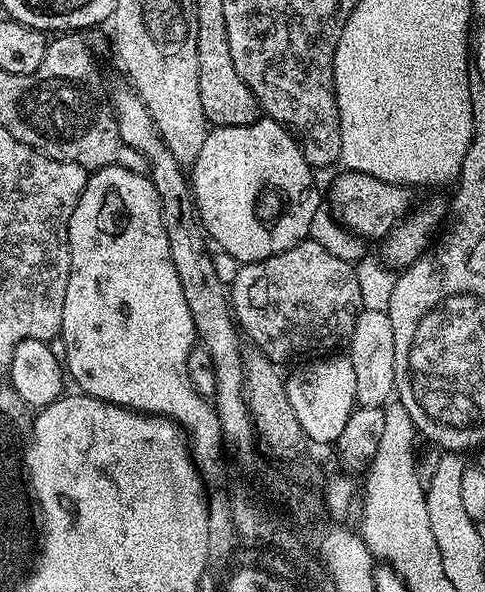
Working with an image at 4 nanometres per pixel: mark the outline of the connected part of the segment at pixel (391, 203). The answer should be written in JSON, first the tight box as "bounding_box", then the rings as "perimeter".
{"bounding_box":[330,170,411,242],"perimeter":[[[342,170],[339,173],[330,188],[330,200],[334,203],[333,215],[340,221],[342,227],[366,242],[370,242],[370,239],[378,242],[389,236],[391,230],[403,216],[407,215],[411,207],[411,189],[389,184],[380,178],[372,178],[372,174],[349,170]]]}

